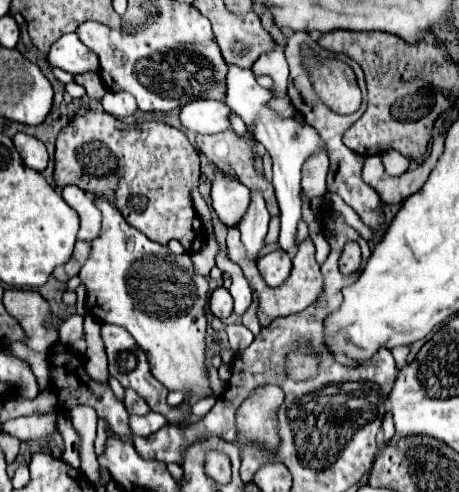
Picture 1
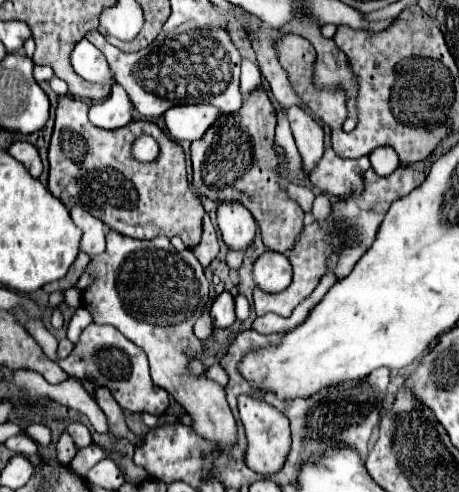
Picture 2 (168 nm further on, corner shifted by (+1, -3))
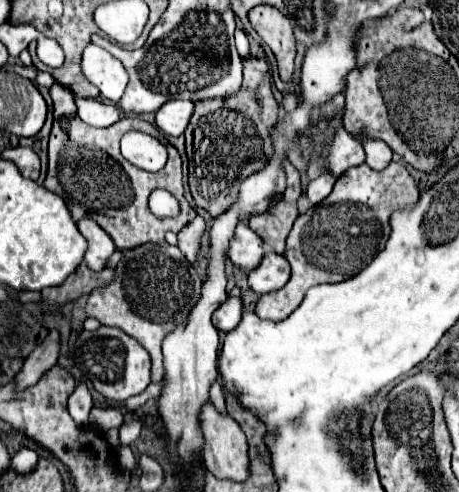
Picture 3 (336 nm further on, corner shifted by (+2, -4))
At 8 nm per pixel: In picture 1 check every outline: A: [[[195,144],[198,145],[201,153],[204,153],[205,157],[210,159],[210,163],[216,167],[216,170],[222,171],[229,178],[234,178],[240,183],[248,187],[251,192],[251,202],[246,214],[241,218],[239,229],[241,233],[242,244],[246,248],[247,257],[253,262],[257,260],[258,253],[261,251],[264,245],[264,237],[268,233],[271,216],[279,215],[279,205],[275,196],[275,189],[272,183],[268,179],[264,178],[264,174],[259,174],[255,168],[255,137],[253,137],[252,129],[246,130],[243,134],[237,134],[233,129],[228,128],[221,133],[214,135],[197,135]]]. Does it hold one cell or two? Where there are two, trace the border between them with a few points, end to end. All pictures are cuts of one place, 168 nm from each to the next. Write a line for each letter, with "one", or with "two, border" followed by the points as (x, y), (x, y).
A: two, border (251, 192), (257, 191), (261, 195), (270, 216)

